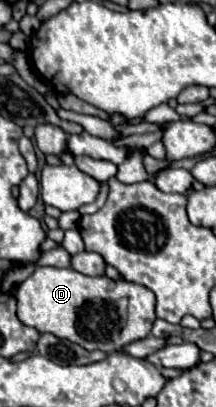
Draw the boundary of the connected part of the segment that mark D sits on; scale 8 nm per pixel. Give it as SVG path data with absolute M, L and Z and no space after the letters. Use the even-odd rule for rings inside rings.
M38 266L36 272L16 288L16 298L18 318L22 324L32 326L38 332L50 332L56 338L66 338L86 350L120 350L134 340L146 338L156 320L156 296L146 286L124 282L122 278L112 280L108 276L86 276L72 268ZM82 320L88 324L88 330L82 326Z

